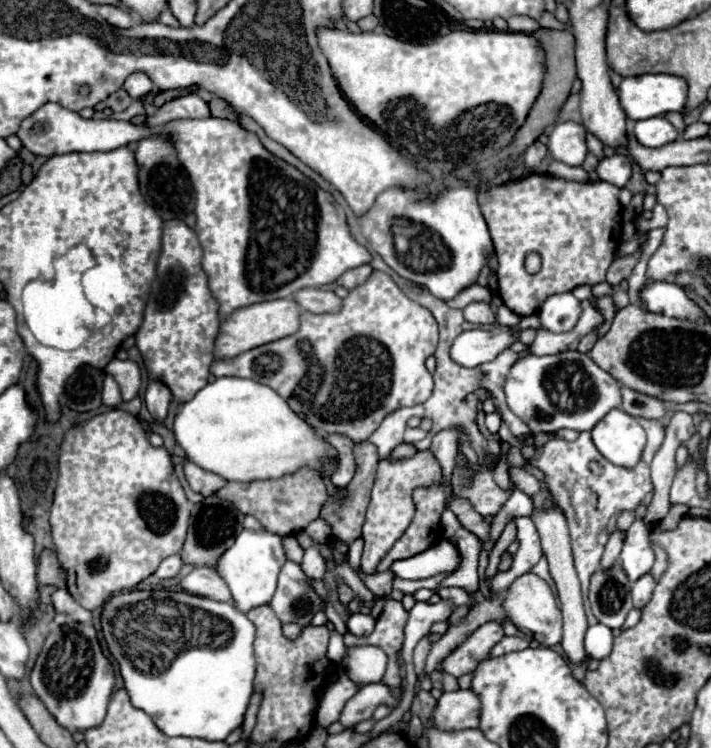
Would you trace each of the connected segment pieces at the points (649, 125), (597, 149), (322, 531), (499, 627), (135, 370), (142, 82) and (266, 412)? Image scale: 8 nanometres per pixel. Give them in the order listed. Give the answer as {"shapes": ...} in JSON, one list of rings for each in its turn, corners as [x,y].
{"shapes":[[[[661,116],[635,122],[633,134],[639,140],[639,144],[643,144],[647,148],[665,146],[669,142],[675,142],[677,136],[679,136],[679,132],[675,130],[675,126],[671,122],[667,122],[665,118],[661,118]]],[[[587,132],[586,143],[588,150],[591,150],[599,160],[603,160],[603,158],[605,158],[605,156],[603,156],[603,144],[596,136]]],[[[313,520],[307,528],[305,528],[305,532],[315,540],[315,542],[327,542],[329,540],[329,536],[331,536],[331,528],[329,528],[329,524],[325,522],[325,520]]],[[[487,622],[483,626],[479,626],[461,646],[457,646],[441,664],[443,664],[443,672],[453,674],[455,678],[459,678],[461,674],[473,672],[477,668],[477,664],[481,660],[487,658],[489,650],[505,636],[503,630],[503,622]]],[[[111,360],[105,368],[105,374],[113,376],[121,388],[123,400],[131,400],[137,396],[141,386],[141,370],[131,360]]],[[[135,72],[135,74],[131,74],[131,76],[125,80],[123,88],[127,90],[127,94],[129,94],[131,98],[143,98],[143,96],[147,96],[147,94],[153,90],[153,84],[151,84],[151,80],[149,80],[147,74]]],[[[225,376],[201,388],[193,400],[185,402],[179,408],[175,416],[173,432],[177,444],[185,450],[191,462],[227,480],[237,480],[237,482],[281,478],[285,474],[297,472],[303,466],[321,468],[321,464],[327,458],[333,458],[337,454],[335,448],[327,444],[311,426],[307,426],[307,422],[301,420],[275,390],[247,378]]]]}

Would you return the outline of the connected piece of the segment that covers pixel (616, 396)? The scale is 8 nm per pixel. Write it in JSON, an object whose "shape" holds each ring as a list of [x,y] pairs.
{"shape":[[[567,350],[555,356],[519,358],[505,382],[509,408],[531,428],[531,434],[555,432],[559,428],[591,430],[609,410],[621,408],[621,384],[601,370],[587,354]]]}

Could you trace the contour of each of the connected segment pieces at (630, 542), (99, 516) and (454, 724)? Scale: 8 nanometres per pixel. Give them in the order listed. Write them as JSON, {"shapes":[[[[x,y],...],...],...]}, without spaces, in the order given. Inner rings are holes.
{"shapes":[[[[635,520],[627,530],[625,546],[621,552],[621,566],[627,572],[629,580],[635,582],[651,570],[653,562],[655,554],[649,542],[649,528],[643,524],[643,520]]],[[[113,408],[93,416],[71,432],[78,444],[69,444],[66,433],[60,446],[59,480],[51,508],[51,532],[57,560],[67,574],[67,590],[87,610],[101,608],[107,598],[135,588],[157,566],[181,550],[189,526],[191,502],[187,500],[169,452],[149,444],[139,420],[125,410]]],[[[455,690],[443,692],[437,700],[433,724],[441,730],[465,730],[465,728],[479,728],[481,716],[481,700],[473,690]]]]}

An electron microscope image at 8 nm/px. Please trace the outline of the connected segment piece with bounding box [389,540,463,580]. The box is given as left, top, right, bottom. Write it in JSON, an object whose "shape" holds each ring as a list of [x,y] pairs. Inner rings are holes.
{"shape":[[[441,540],[429,550],[415,554],[407,560],[397,560],[389,566],[395,578],[403,580],[423,580],[437,574],[453,574],[461,566],[461,554],[451,540]]]}

